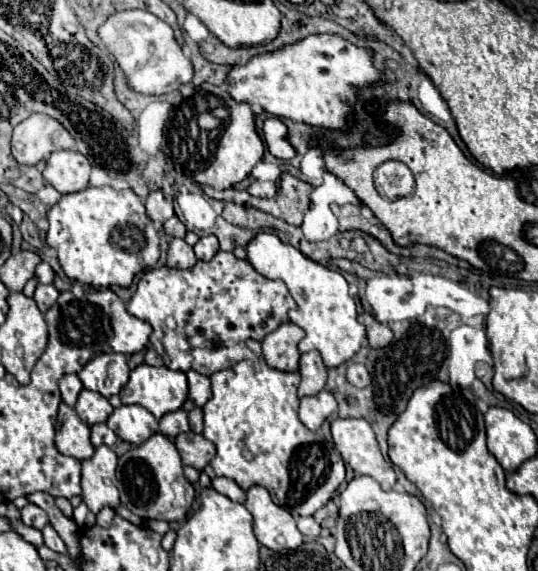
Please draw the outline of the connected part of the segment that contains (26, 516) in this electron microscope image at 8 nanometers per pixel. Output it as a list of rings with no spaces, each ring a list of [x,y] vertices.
[[[26,504],[26,506],[20,510],[20,514],[22,514],[22,522],[24,522],[26,526],[34,526],[34,528],[42,530],[42,528],[48,524],[48,514],[46,514],[42,508],[38,508],[36,504]]]

